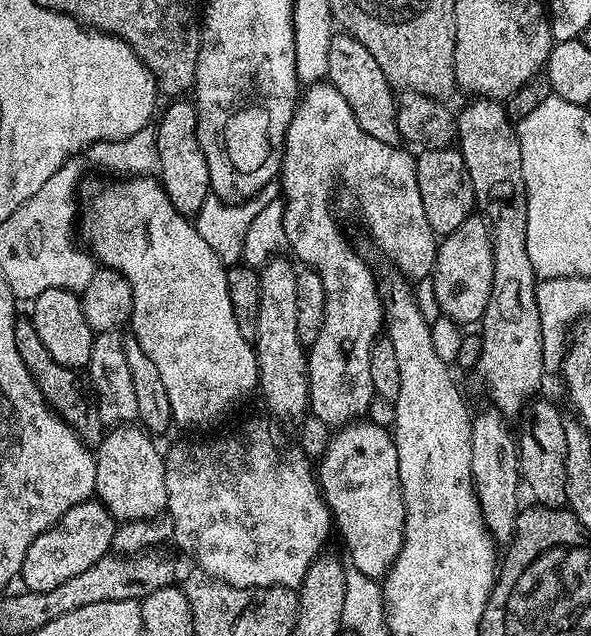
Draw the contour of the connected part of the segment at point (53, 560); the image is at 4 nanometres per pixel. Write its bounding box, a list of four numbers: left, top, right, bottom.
[20,499,117,592]

